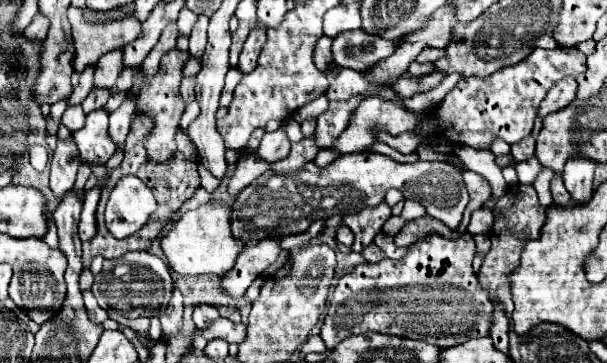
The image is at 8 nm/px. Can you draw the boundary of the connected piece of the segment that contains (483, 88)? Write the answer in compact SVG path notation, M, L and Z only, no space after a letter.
M576 47L571 49L536 49L524 61L504 67L490 77L460 79L458 85L444 97L436 111L436 133L444 135L448 143L470 145L474 149L486 149L494 137L506 143L516 143L532 133L538 107L544 101L548 89L564 77L578 77L587 70L586 55Z

